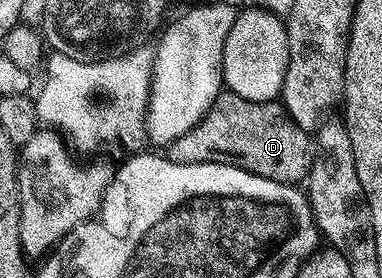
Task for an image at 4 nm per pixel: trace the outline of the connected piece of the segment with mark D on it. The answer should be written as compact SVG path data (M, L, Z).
M227 89L220 91L196 125L168 146L168 158L174 163L232 165L256 177L291 185L309 176L315 154L311 132L300 129L281 102L245 100Z

